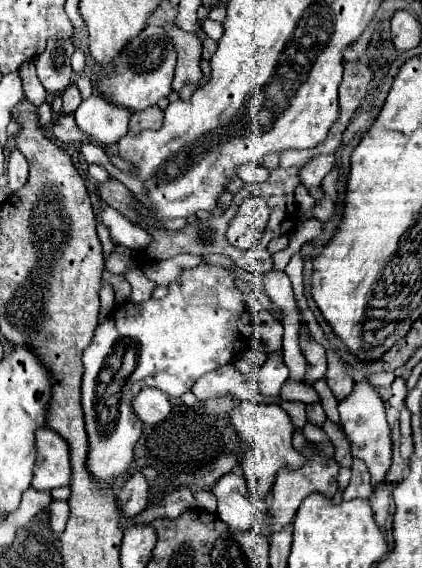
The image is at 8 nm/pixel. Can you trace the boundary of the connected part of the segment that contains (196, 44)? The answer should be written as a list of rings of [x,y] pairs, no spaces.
[[[164,22],[162,28],[170,32],[170,38],[174,40],[174,48],[178,52],[178,64],[176,64],[176,76],[172,88],[180,92],[182,86],[186,84],[198,84],[202,80],[202,70],[200,70],[200,52],[202,52],[202,42],[172,22]]]

